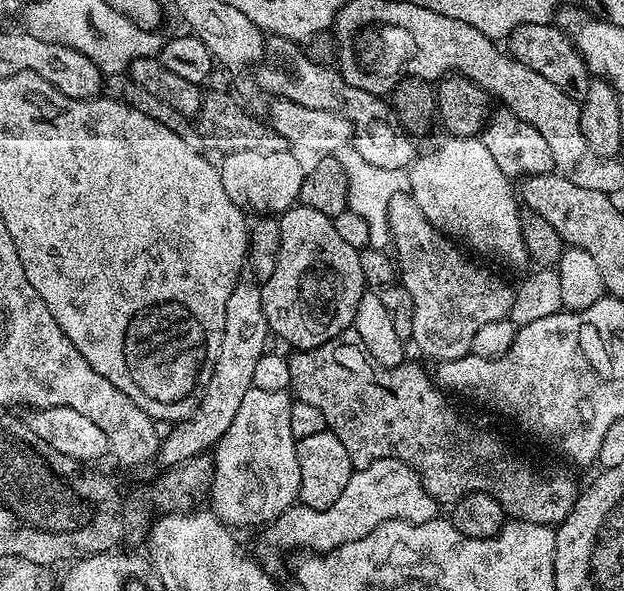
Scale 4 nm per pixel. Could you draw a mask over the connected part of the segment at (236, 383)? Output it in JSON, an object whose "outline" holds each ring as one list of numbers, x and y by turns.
{"outline":[[250,272,239,275,239,282,229,292,229,304,225,304,225,332,217,348,217,356,210,363,209,373,202,383,203,395,195,406,195,411,184,422,179,422,159,443,158,453,163,454,164,467,176,466,199,454,207,454,214,448,229,429,237,408,241,405,245,392,251,389,253,368,257,360,268,349,269,331,265,312,261,308,261,286]]}

